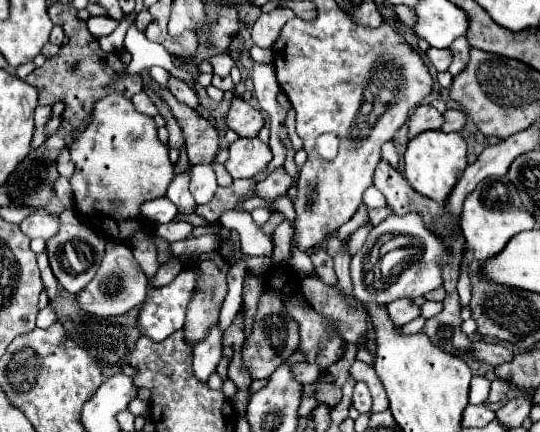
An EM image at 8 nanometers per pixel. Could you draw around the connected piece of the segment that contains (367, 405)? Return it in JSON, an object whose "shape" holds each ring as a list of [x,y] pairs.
{"shape":[[[357,382],[355,384],[355,392],[353,392],[353,406],[359,414],[371,414],[371,392],[367,388],[365,382]]]}

